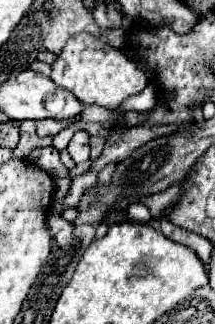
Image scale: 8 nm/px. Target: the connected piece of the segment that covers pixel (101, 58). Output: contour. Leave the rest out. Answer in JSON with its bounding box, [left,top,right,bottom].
[51,33,149,111]

